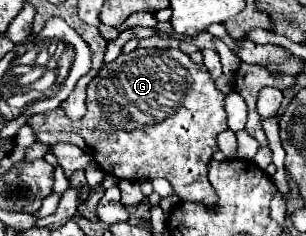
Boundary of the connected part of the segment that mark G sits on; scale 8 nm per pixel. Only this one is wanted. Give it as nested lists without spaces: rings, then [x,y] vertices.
[[[136,48],[130,54],[120,54],[116,62],[100,68],[98,76],[92,80],[94,88],[98,88],[98,104],[94,104],[94,92],[88,88],[86,106],[88,112],[80,122],[72,122],[66,114],[56,108],[46,114],[34,114],[30,124],[38,132],[76,132],[84,138],[86,146],[92,150],[98,166],[108,174],[132,182],[152,180],[156,176],[166,178],[174,192],[188,202],[202,202],[206,206],[214,206],[218,202],[214,188],[208,180],[208,162],[212,154],[218,150],[218,134],[228,130],[226,110],[224,110],[224,94],[216,88],[204,64],[194,64],[182,50],[158,50],[158,48]]]

